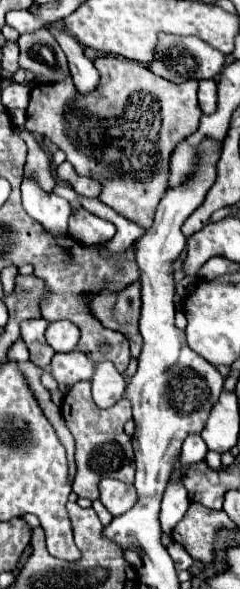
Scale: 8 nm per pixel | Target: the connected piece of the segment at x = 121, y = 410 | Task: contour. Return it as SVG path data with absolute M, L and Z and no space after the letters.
M83 381L83 383L75 383L71 391L65 395L61 411L77 443L75 449L77 475L73 481L73 491L79 497L87 497L93 501L99 497L97 483L103 477L111 477L123 483L133 483L133 473L135 473L133 447L131 447L131 439L123 431L123 425L131 419L131 403L123 397L111 409L99 409L91 399L89 381Z

